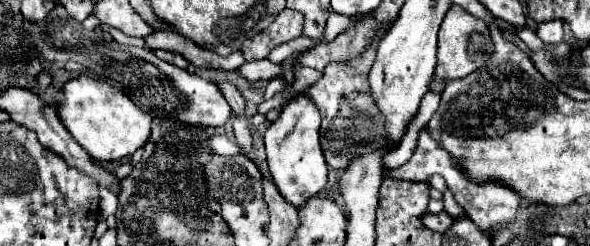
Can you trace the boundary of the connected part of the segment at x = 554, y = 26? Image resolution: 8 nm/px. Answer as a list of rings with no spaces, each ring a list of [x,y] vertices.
[[[560,20],[542,22],[542,24],[538,24],[536,34],[538,34],[544,42],[548,42],[548,44],[562,42],[562,34],[564,34],[564,30],[562,30],[562,22],[560,22]]]

